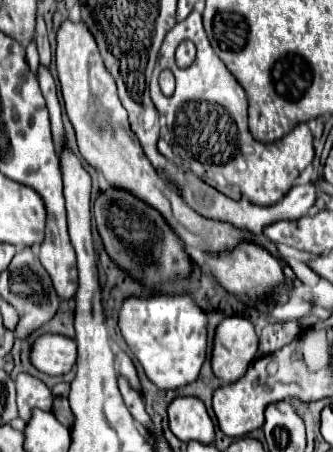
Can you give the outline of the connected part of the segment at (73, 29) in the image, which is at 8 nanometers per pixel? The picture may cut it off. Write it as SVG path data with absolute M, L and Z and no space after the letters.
M65 21L61 25L61 29L57 31L55 63L57 63L57 77L61 83L61 93L65 99L65 109L77 135L79 153L89 165L99 169L111 185L127 189L139 199L143 199L145 203L159 209L163 217L169 221L169 225L177 231L177 235L187 245L193 245L201 251L223 251L223 249L235 247L241 239L253 239L265 245L275 257L279 257L275 243L269 243L263 237L255 237L249 231L241 231L229 223L205 219L197 215L193 209L189 209L189 205L183 203L183 199L175 191L169 191L163 177L157 175L149 159L145 159L145 153L141 151L141 145L137 143L137 137L133 135L129 127L127 111L123 109L117 97L115 81L103 65L103 59L99 55L97 43L93 41L93 35L87 31L83 23Z

